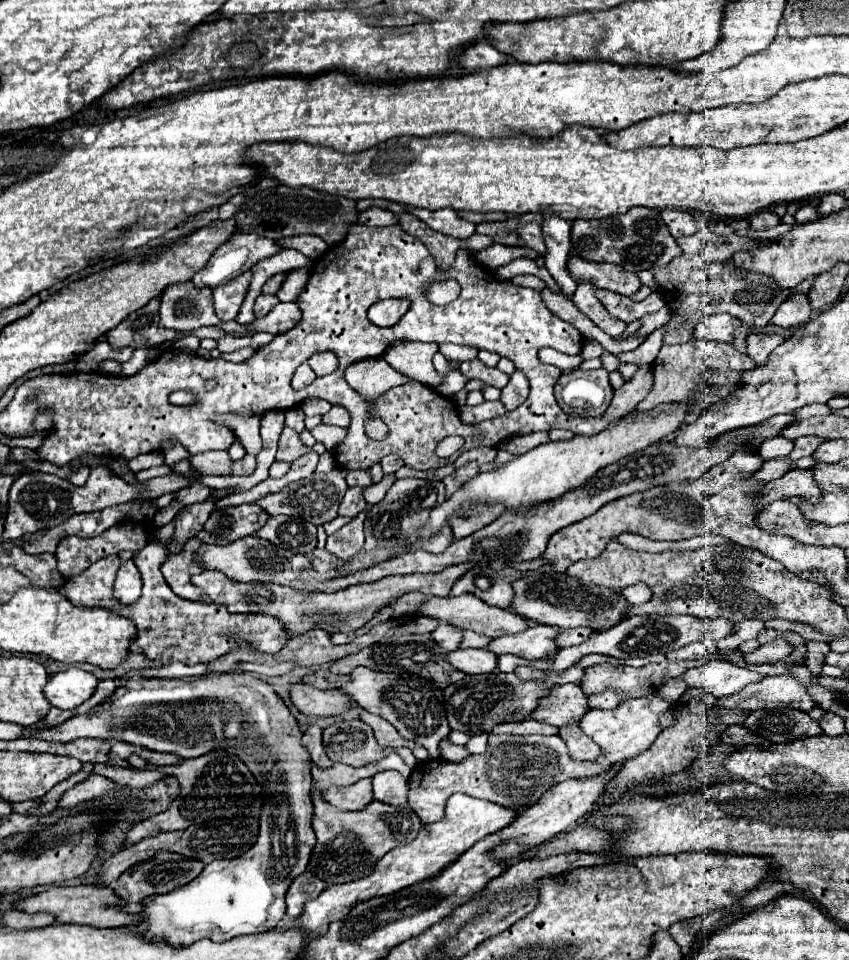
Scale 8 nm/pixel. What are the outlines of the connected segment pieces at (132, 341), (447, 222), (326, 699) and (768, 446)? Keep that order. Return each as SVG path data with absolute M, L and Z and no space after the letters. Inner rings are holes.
M152 300L144 308L126 316L116 328L106 332L106 342L112 348L124 348L124 346L148 348L162 344L166 340L174 340L176 338L174 330L164 330L158 326L158 306L160 300Z
M404 206L404 210L414 214L416 218L420 218L422 222L426 222L432 230L458 238L458 240L470 238L476 230L476 224L460 218L458 212L452 208L444 208L444 210L424 210L422 208L420 210L420 208L412 208L412 206Z
M294 684L292 686L292 702L294 706L308 716L342 716L352 708L350 696L346 696L342 690L316 690L308 684Z
M774 436L774 438L766 438L760 448L758 454L762 456L762 460L770 460L770 458L780 458L780 456L788 456L794 448L794 442L782 438L782 436Z

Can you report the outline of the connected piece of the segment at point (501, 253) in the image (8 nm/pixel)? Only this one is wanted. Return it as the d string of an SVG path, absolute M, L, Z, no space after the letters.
M494 244L494 246L486 248L486 250L476 252L476 262L482 262L484 266L488 266L492 270L498 268L498 266L510 264L516 258L530 258L530 260L534 260L536 252L528 250L528 248L510 248L510 246L502 246L502 244Z

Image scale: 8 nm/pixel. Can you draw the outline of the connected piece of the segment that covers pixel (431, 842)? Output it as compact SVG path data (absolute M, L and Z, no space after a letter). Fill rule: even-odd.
M454 794L448 798L444 820L422 826L422 830L418 832L414 842L390 850L376 864L376 870L368 878L354 880L348 884L334 884L334 886L326 888L316 900L310 900L306 904L304 914L298 920L288 920L284 924L284 928L300 928L308 936L326 934L328 926L336 920L342 920L354 908L354 904L366 902L374 896L394 894L402 888L418 884L422 880L430 880L430 876L438 876L438 872L446 864L450 864L450 860L458 860L458 856L462 852L466 852L474 842L486 838L488 834L498 832L500 828L510 824L516 816L518 816L516 810L510 810L510 808L504 808L498 804L490 804L488 800L478 800L478 798L472 798L466 794Z

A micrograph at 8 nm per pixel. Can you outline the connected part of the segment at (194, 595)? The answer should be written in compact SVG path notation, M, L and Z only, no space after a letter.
M190 540L182 552L176 556L170 556L161 566L161 572L167 584L186 600L202 600L204 592L196 588L190 578L198 572L202 572L202 566L196 562L196 552L202 546L202 540Z

